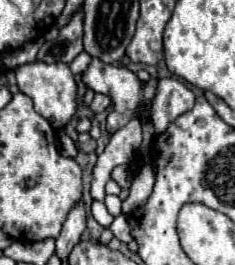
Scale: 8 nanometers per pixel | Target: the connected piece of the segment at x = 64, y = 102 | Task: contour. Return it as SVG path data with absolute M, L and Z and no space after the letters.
M34 61L34 63L20 65L20 67L16 67L16 81L18 81L20 91L34 101L34 109L44 119L48 119L54 129L64 127L74 117L74 113L78 109L78 85L66 63L48 65L48 63Z

